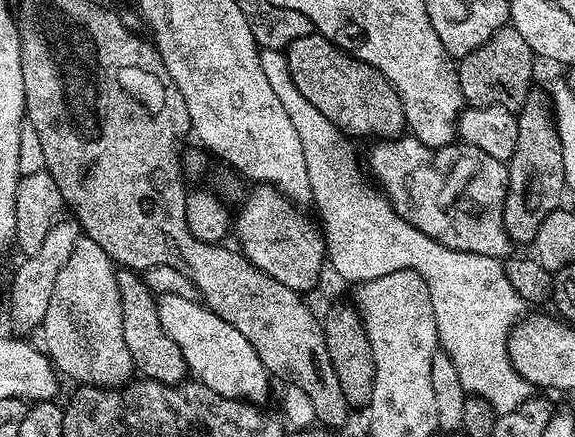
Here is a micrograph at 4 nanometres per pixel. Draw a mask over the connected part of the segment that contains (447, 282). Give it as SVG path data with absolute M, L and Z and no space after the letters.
M261 49L260 63L266 81L274 88L282 109L298 131L298 140L302 140L312 202L324 225L327 265L332 265L333 272L351 284L378 280L399 270L421 274L434 304L439 349L454 360L464 393L486 400L498 416L514 412L533 397L534 388L512 367L508 355L508 335L525 317L526 303L510 288L504 262L500 258L446 248L402 220L383 193L364 183L355 156L344 151L346 138L341 130L298 92L294 76L290 76L287 53Z

